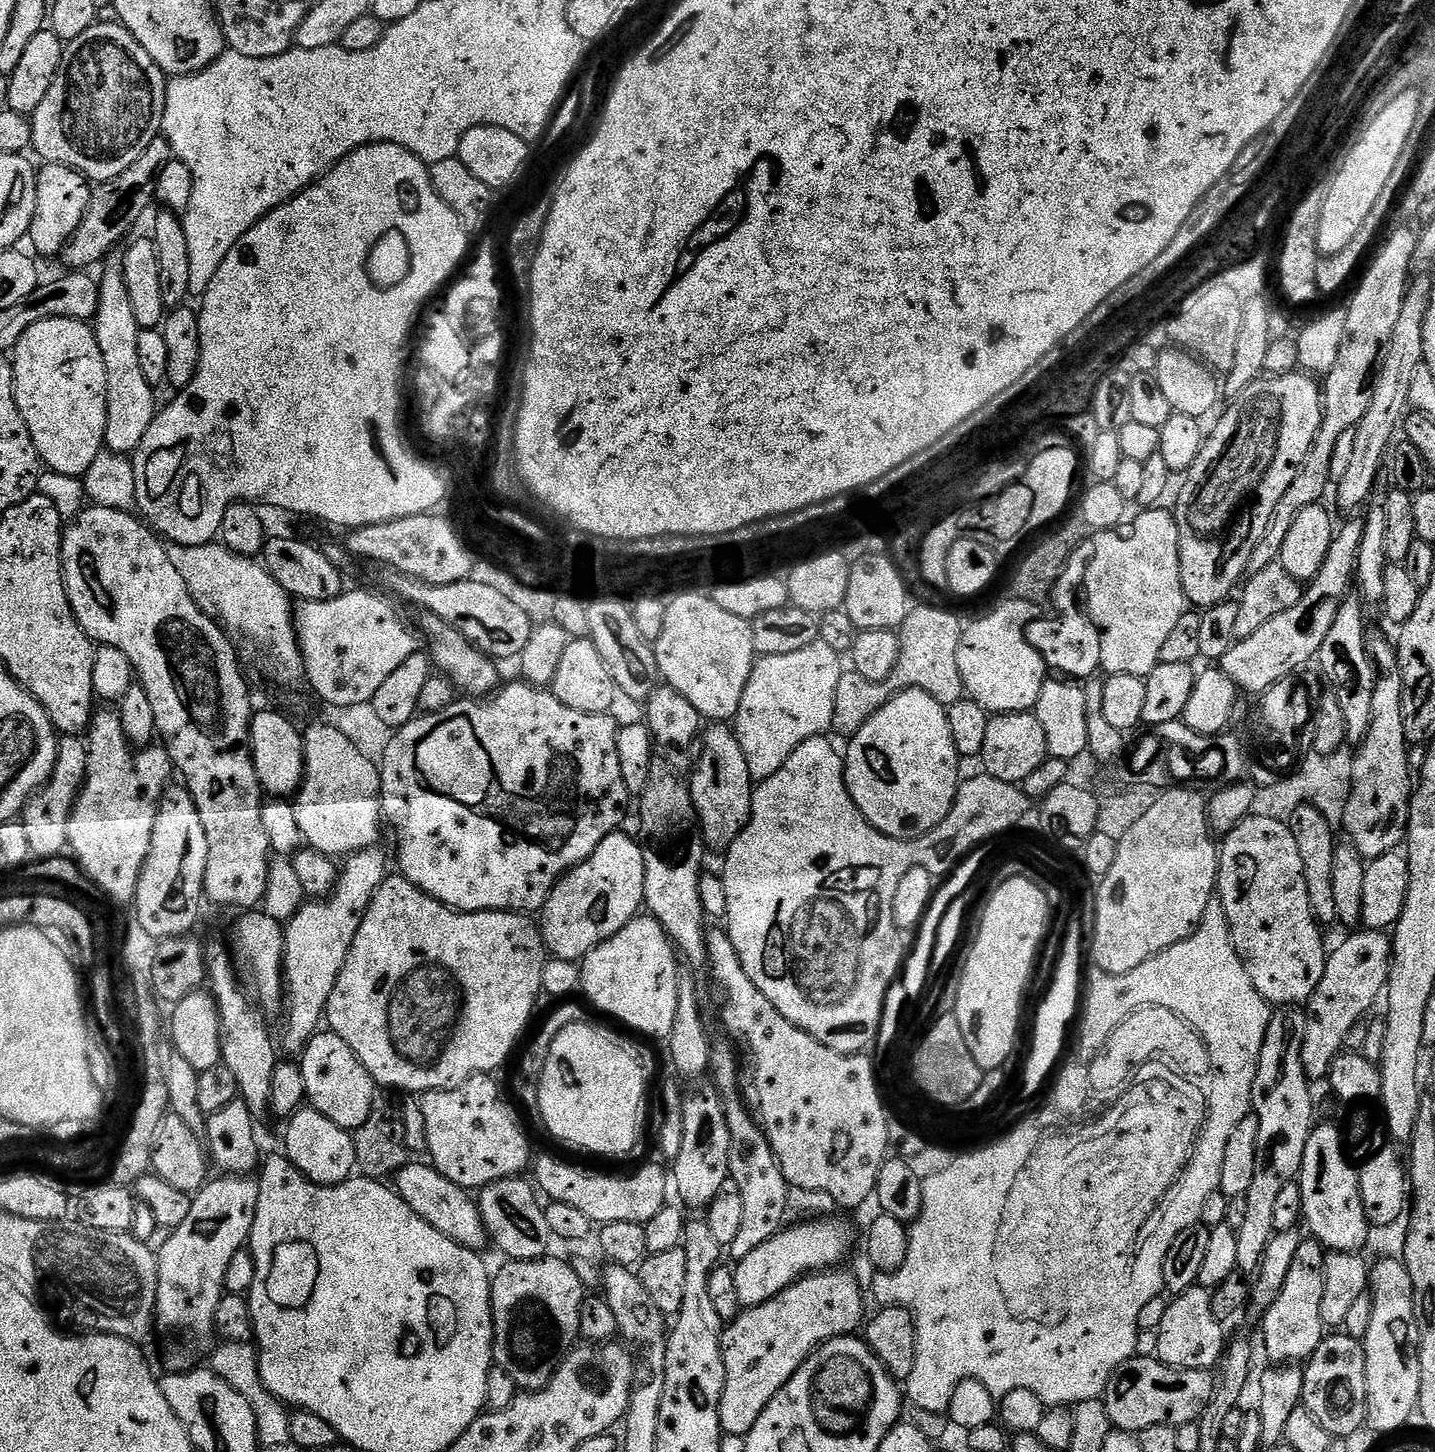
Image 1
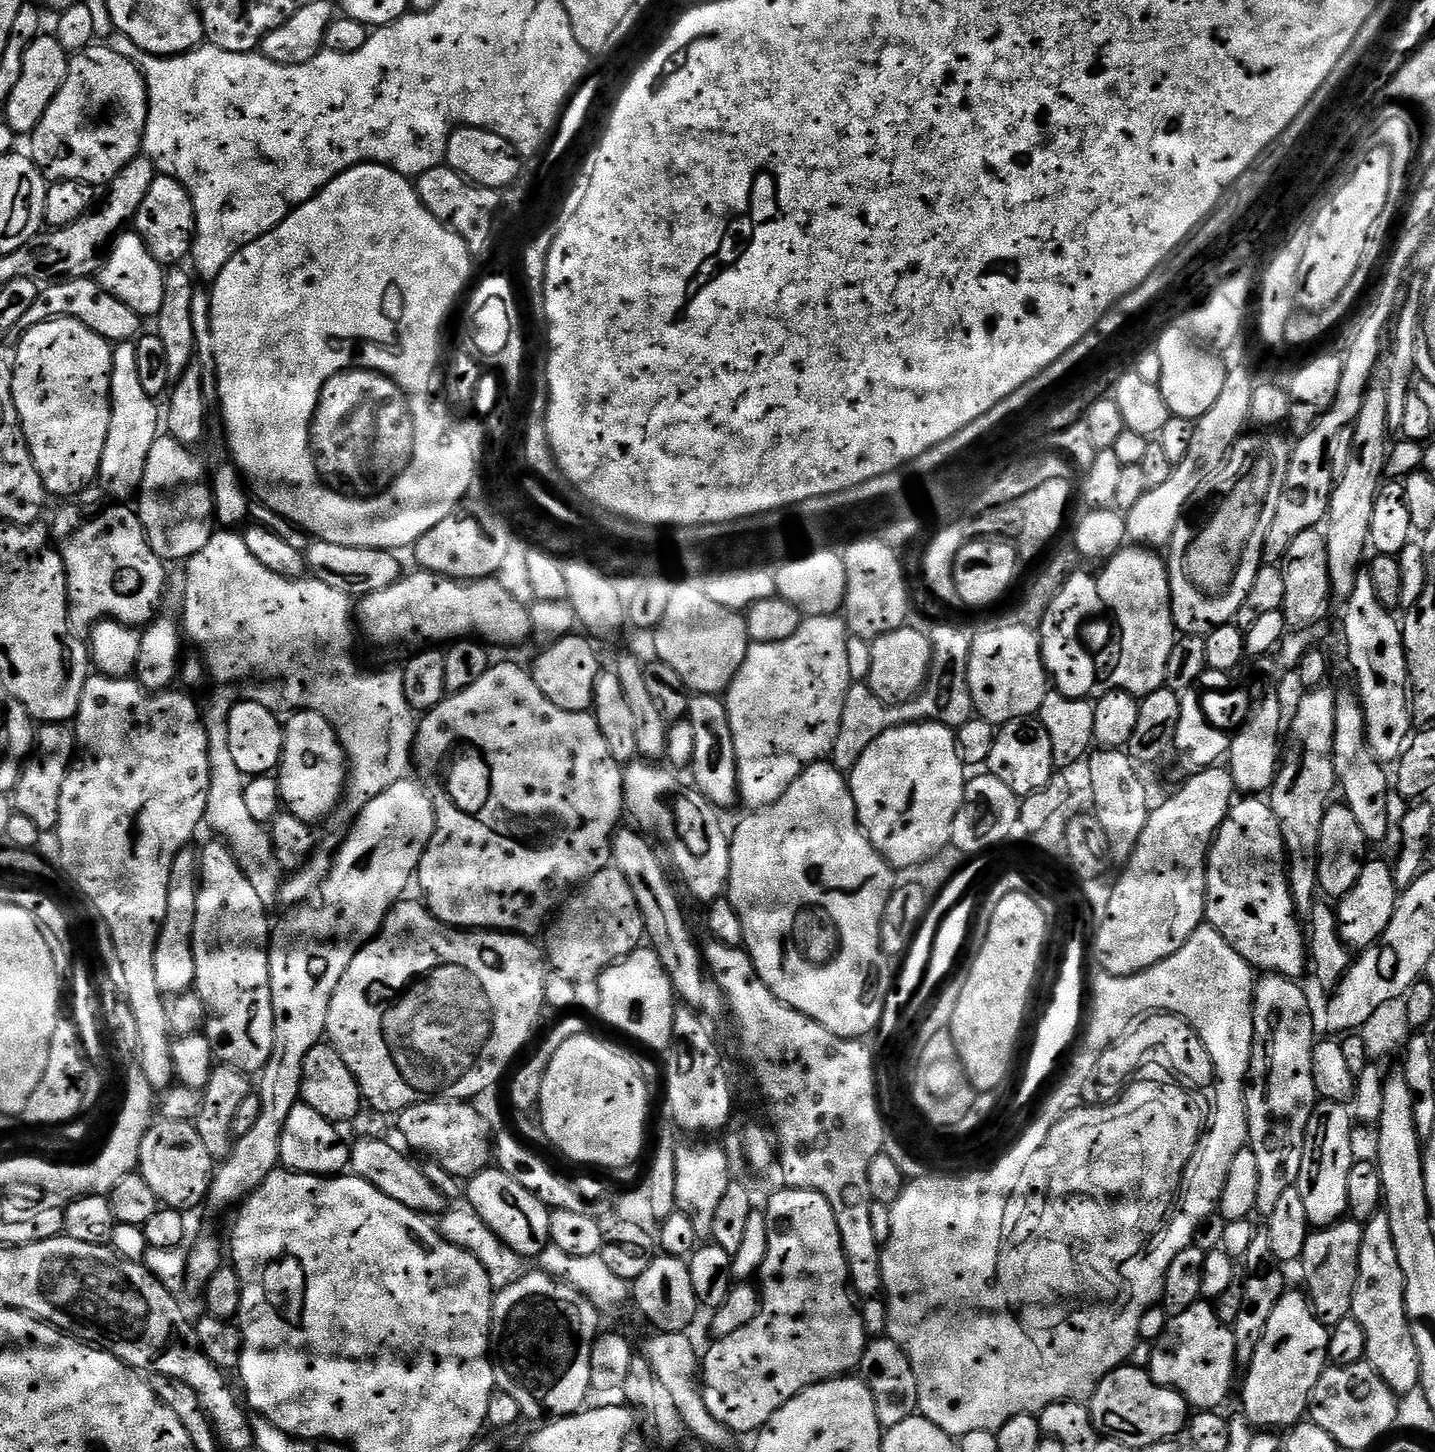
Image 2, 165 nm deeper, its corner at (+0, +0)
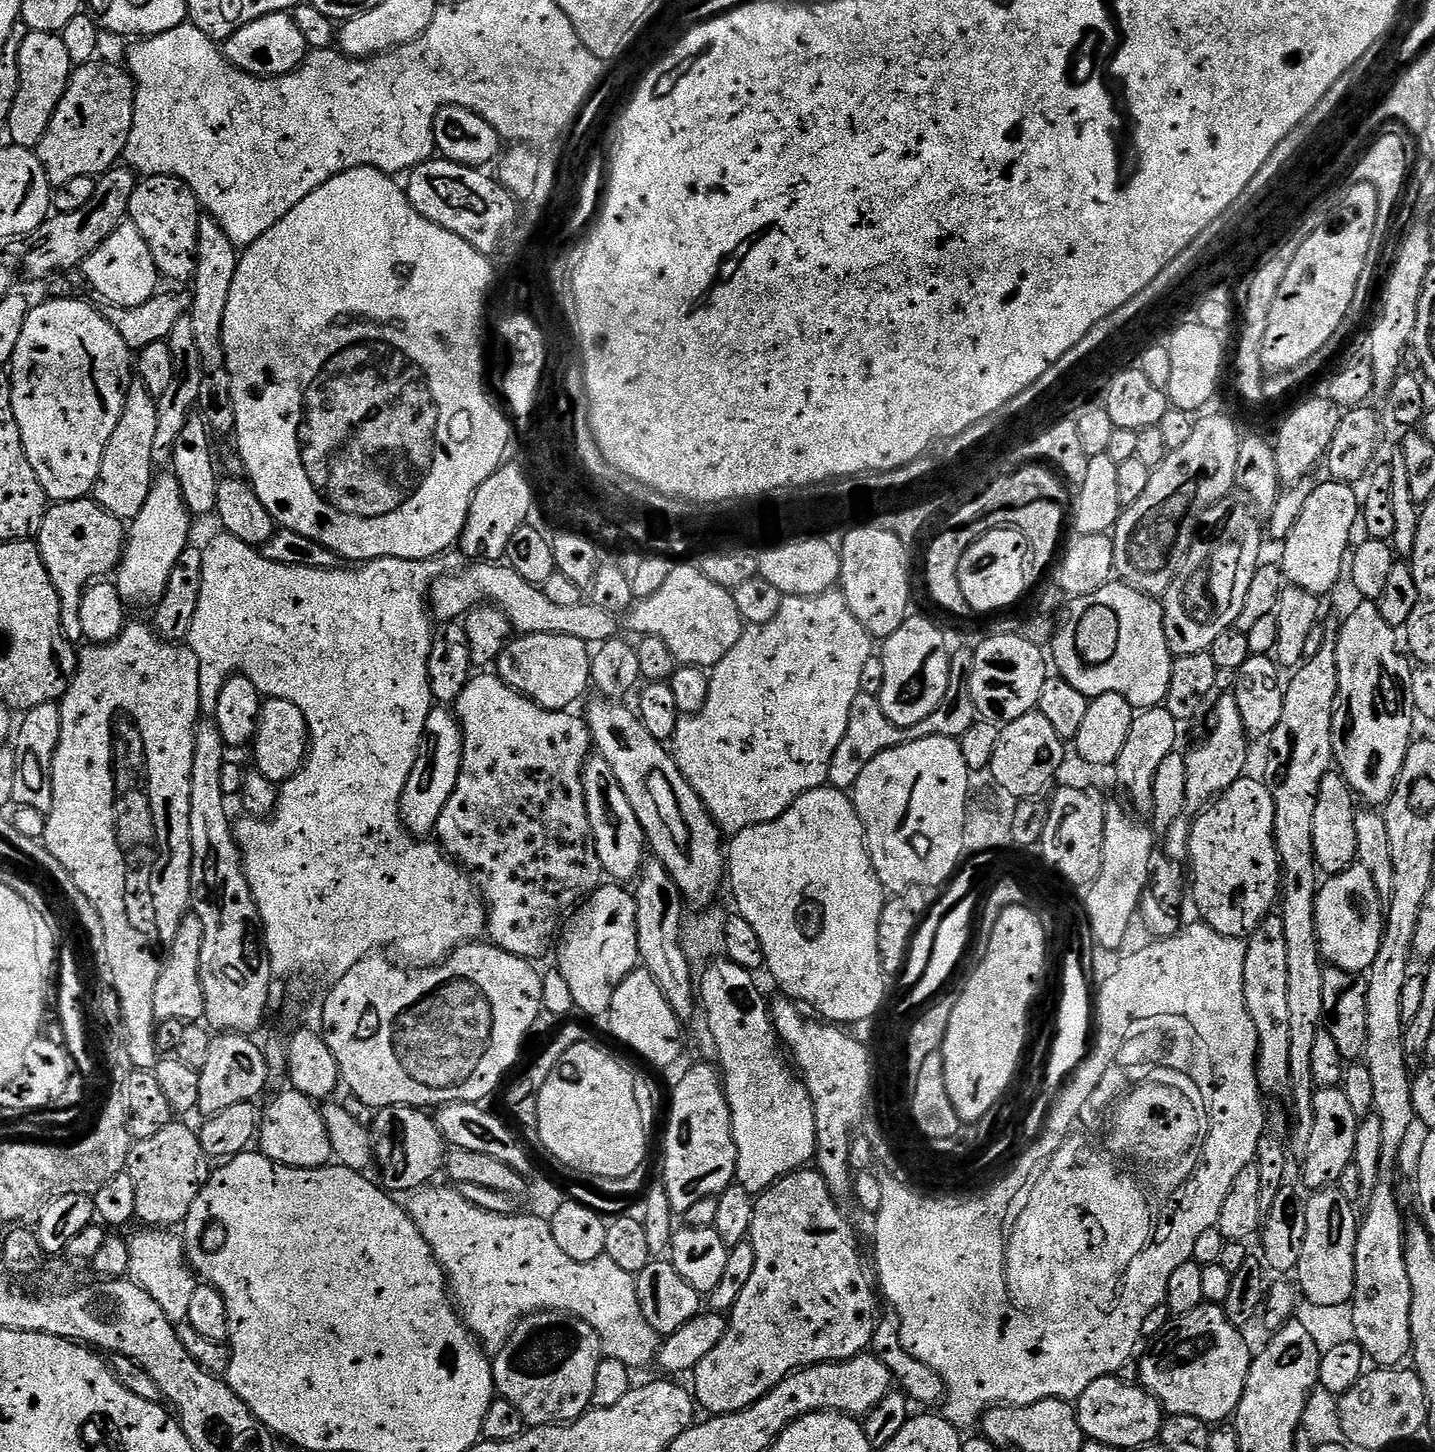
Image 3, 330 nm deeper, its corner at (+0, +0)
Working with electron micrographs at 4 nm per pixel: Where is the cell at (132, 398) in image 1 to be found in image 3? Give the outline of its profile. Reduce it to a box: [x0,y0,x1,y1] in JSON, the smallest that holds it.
[94,378,158,522]

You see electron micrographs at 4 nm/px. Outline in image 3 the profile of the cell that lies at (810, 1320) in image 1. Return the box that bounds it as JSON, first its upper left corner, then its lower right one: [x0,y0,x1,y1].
[694,1170,878,1416]

